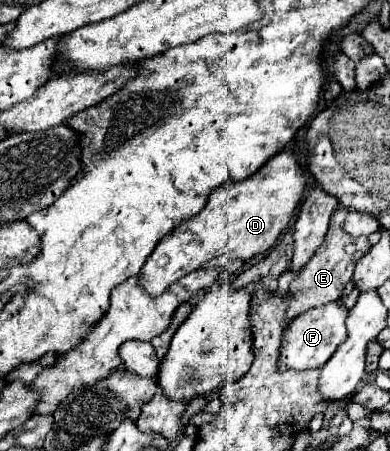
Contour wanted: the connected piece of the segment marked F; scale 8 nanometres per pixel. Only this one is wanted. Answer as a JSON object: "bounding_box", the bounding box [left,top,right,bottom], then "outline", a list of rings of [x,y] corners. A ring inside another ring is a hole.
{"bounding_box":[279,303,347,371],"outline":[[[327,303],[323,307],[309,309],[307,313],[295,317],[285,331],[285,339],[281,341],[281,355],[279,355],[279,371],[307,371],[307,369],[319,369],[327,363],[327,359],[335,353],[335,349],[345,341],[345,319],[347,309],[339,303]]]}

